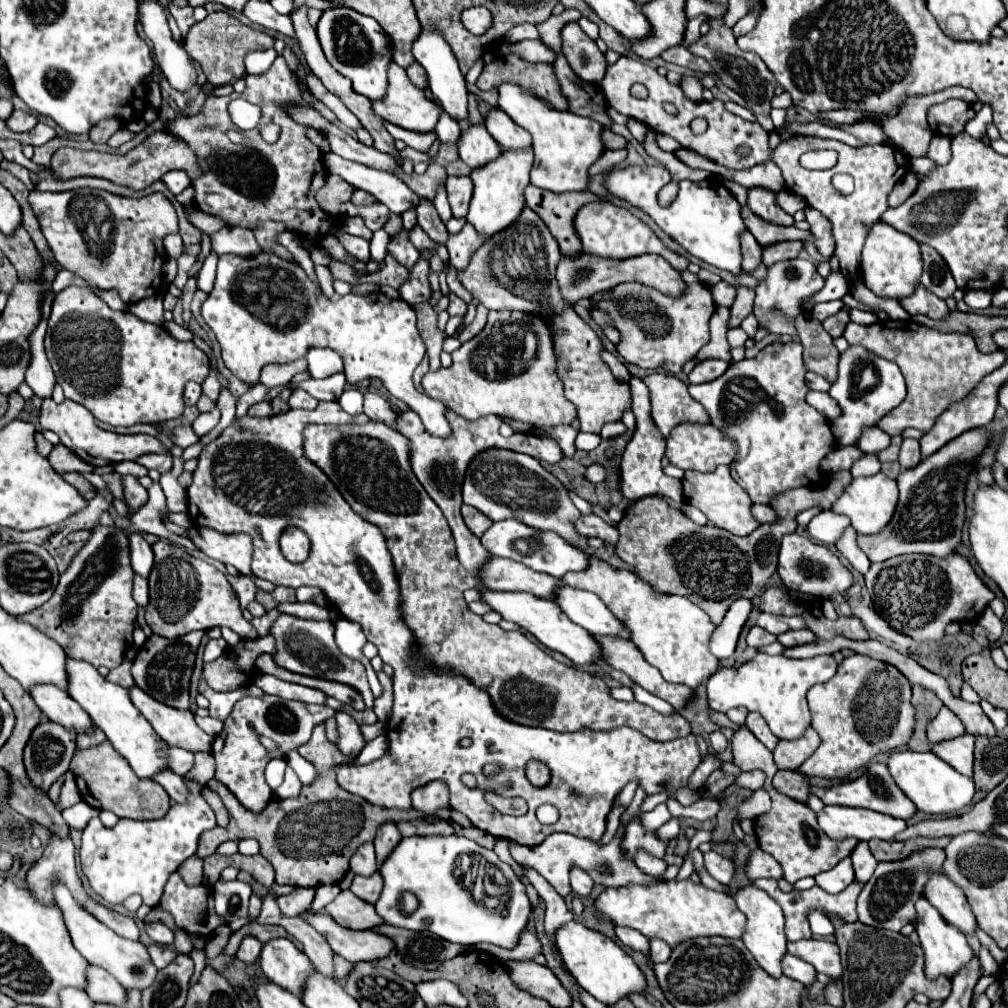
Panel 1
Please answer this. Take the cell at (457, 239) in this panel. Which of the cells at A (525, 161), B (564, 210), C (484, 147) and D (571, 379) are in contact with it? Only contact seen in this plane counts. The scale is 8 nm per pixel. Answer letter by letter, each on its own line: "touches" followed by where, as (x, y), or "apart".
A: touches (476, 230)
B: apart
C: apart
D: touches (471, 256)

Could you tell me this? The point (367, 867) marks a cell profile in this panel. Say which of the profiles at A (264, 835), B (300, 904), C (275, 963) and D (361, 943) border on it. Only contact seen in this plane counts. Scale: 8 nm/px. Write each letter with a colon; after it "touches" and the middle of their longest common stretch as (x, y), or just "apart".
A: touches (356, 851)
B: apart
C: apart
D: apart

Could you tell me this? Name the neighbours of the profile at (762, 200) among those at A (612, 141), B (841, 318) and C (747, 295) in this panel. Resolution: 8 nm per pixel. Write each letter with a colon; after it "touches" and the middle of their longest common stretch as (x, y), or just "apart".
A: apart
B: apart
C: apart

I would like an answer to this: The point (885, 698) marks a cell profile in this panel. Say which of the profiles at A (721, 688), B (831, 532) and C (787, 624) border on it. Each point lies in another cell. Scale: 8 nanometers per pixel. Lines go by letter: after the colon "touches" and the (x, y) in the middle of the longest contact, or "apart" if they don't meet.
A: touches (811, 687)
B: apart
C: apart

